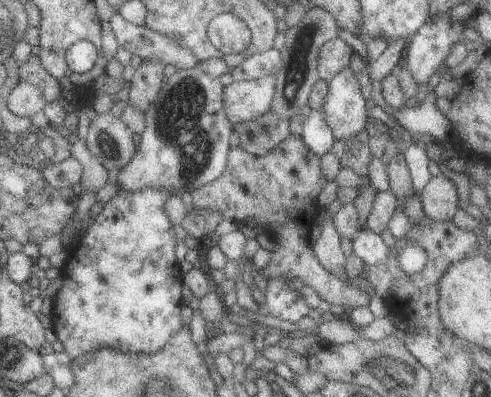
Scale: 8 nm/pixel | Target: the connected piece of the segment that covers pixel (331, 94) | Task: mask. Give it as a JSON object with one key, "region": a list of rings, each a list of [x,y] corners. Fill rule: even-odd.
{"region":[[[348,66],[340,69],[328,82],[320,109],[324,122],[335,139],[353,139],[363,130],[367,110],[358,81]]]}

